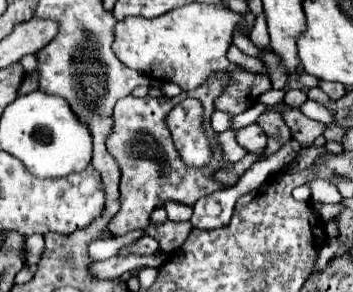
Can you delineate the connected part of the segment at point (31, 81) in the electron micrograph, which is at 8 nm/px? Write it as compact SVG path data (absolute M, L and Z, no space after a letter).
M29 74L29 76L25 76L25 78L23 78L23 82L21 82L21 86L19 86L17 94L27 94L27 92L33 92L33 90L37 90L37 88L39 88L37 74Z

